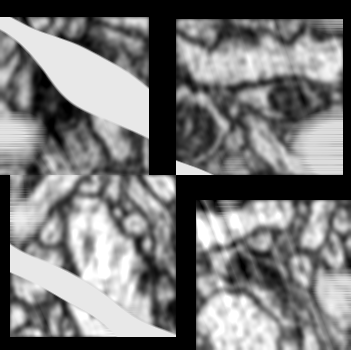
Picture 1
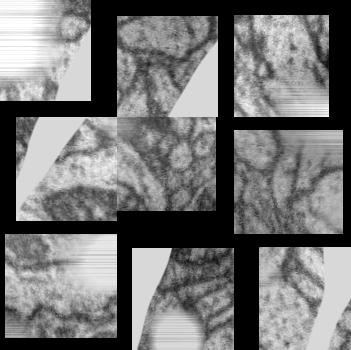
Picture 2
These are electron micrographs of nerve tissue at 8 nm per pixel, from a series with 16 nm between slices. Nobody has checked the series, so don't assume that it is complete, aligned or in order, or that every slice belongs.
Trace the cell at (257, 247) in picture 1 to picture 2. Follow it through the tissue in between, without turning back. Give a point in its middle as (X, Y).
(71, 26)

